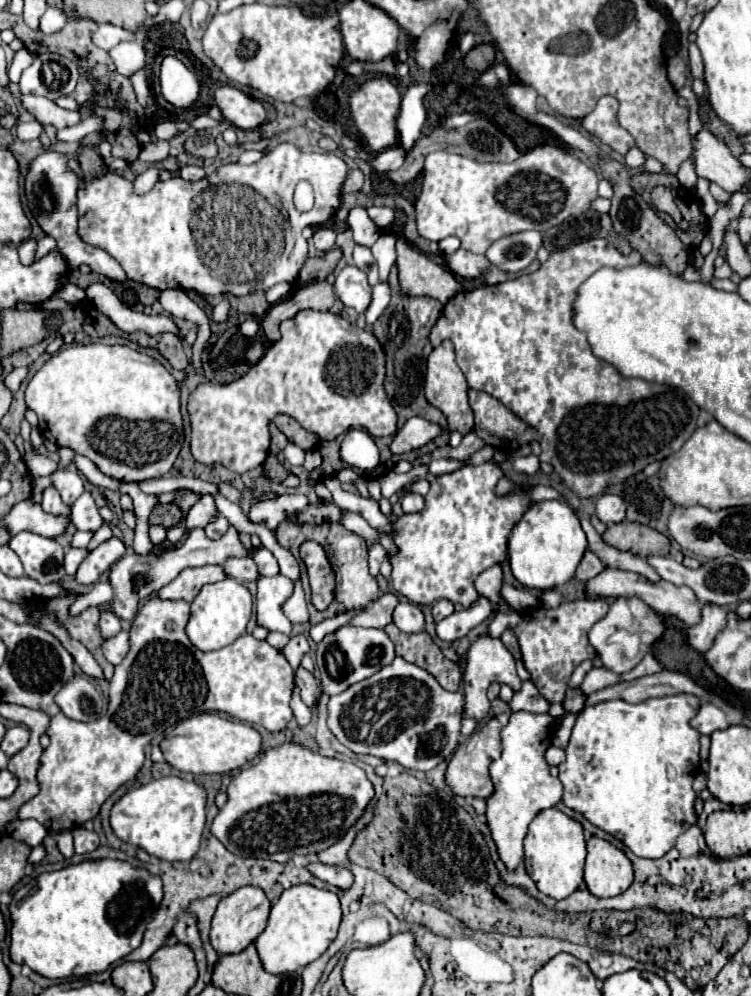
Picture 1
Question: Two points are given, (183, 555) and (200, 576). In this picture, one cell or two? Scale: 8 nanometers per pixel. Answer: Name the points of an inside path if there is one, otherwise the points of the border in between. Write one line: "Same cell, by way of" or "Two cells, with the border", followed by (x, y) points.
Two cells, with the border (155, 595), (155, 593), (158, 593), (158, 590), (170, 584), (172, 580), (175, 580), (180, 575), (180, 572), (186, 568), (221, 565)

